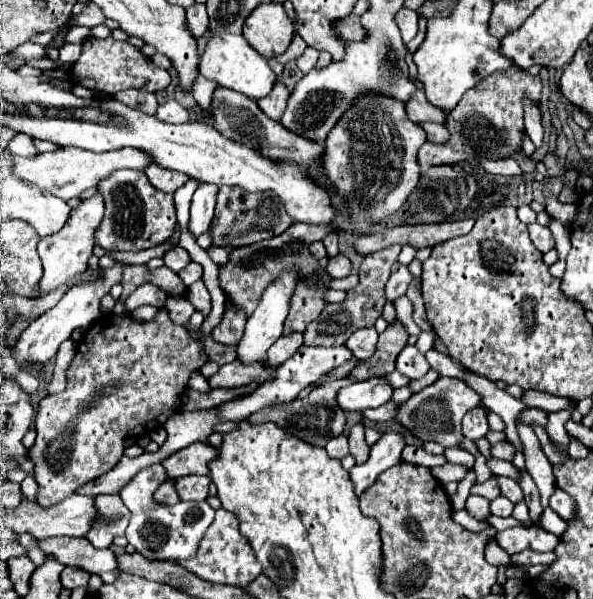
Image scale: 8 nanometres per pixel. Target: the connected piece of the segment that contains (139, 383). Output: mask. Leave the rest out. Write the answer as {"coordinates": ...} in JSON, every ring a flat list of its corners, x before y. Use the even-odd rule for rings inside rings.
{"coordinates":[[162,308,158,312,158,316,152,320,152,322,136,322,130,314,108,314,108,316,102,316,100,322,92,324,84,336,84,340,78,344,78,352,76,352,76,358,72,360,70,368,68,368,68,386,66,390,62,392,56,392,56,394,46,394,40,404,38,404,38,412,36,412,36,418,34,418,34,426,36,426,36,442,34,446,28,450,28,456,30,460,36,464,36,472,34,472,34,478,40,486,38,490,38,504,40,506,54,506,56,502,60,502,62,498,66,498,68,494,74,494,80,486,84,486,86,482,98,478,100,474,106,474,108,470,112,470,112,466,122,458,124,454,124,440,130,436,130,434,150,434,158,428,164,426,164,422,176,412,178,404,180,404,180,396,182,392,186,390,186,384,188,384,188,378,190,378,190,372,198,370,204,362,206,362,206,354,202,352,200,344,196,338,192,338,192,334,182,328,182,326,176,326,170,318,168,318,168,312]]}

